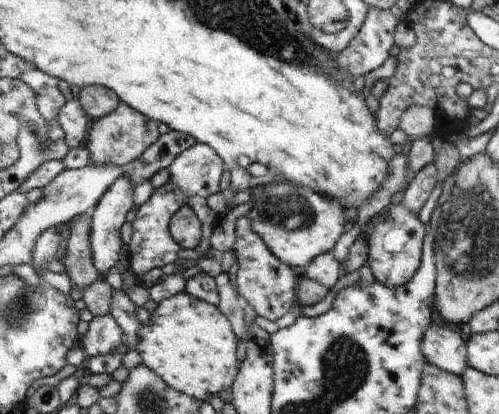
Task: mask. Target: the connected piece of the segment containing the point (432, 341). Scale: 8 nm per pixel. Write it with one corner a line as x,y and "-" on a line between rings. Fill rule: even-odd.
433,323
422,334
420,351
427,363
453,376
461,378
468,367
466,343
457,333

